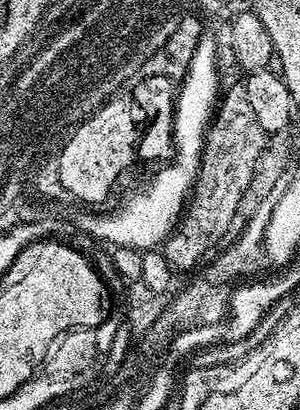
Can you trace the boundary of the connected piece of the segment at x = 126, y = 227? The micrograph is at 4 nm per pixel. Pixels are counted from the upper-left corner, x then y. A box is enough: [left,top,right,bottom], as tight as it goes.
[85,36,221,251]

